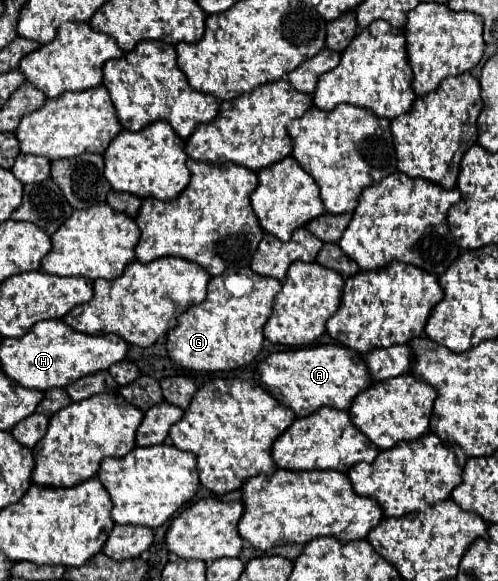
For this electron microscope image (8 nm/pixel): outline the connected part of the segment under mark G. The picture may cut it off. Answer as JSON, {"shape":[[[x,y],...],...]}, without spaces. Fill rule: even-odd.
{"shape":[[[245,269],[247,275],[255,281],[255,287],[251,291],[251,295],[247,297],[233,297],[227,293],[227,289],[223,287],[223,277],[213,277],[209,283],[209,293],[207,299],[199,305],[189,307],[189,311],[185,311],[177,323],[175,329],[171,329],[167,333],[167,351],[169,357],[185,369],[193,369],[193,371],[231,371],[231,369],[239,369],[249,365],[257,353],[263,349],[263,325],[267,323],[269,315],[271,315],[271,307],[273,307],[273,299],[275,295],[281,291],[281,281],[273,279],[273,277],[261,277],[249,269]]]}

